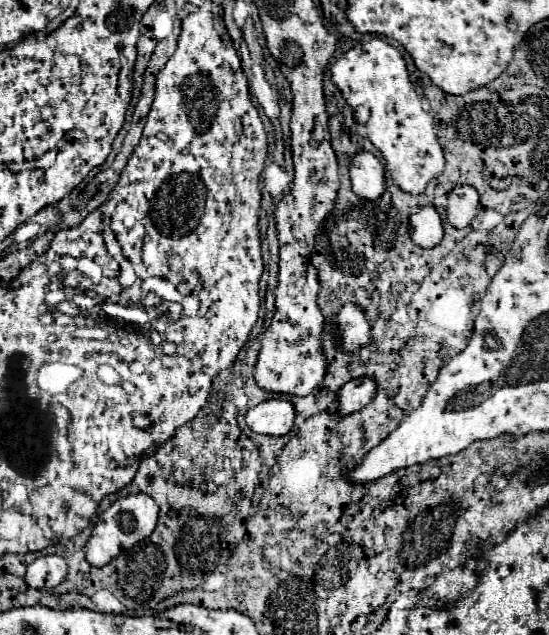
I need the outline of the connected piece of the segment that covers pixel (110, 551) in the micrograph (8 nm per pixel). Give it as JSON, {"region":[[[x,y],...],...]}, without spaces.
{"region":[[[130,494],[126,498],[116,500],[110,508],[106,508],[100,514],[100,520],[96,522],[88,542],[86,542],[86,560],[92,566],[106,566],[114,556],[118,556],[122,550],[130,548],[132,544],[144,540],[152,534],[158,520],[158,506],[148,494]]]}

